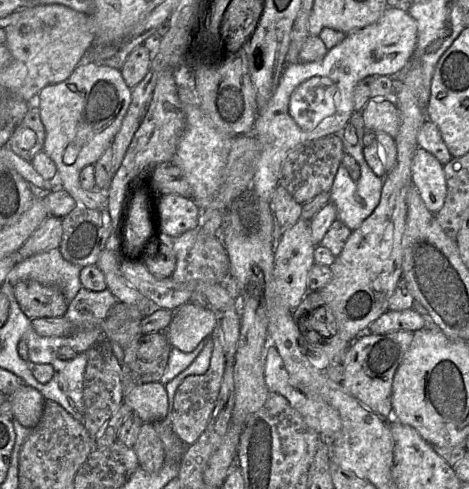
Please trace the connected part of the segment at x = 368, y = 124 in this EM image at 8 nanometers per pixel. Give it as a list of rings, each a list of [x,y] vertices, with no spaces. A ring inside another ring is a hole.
[[[386,98],[370,99],[361,114],[367,131],[383,131],[392,138],[397,136],[400,126],[399,111]]]

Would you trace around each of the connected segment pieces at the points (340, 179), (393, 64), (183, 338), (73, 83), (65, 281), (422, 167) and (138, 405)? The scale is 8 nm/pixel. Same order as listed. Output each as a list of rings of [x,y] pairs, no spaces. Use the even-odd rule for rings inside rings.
[[[359,140],[356,145],[351,144],[344,144],[344,154],[349,154],[351,157],[355,159],[357,164],[360,168],[360,177],[357,181],[353,180],[346,167],[344,166],[343,162],[341,161],[341,164],[338,167],[337,173],[334,178],[333,185],[330,190],[330,202],[334,204],[337,212],[337,219],[339,219],[341,222],[343,222],[351,231],[356,230],[359,228],[362,224],[362,222],[369,217],[374,209],[377,207],[380,201],[381,197],[381,191],[384,183],[384,178],[377,176],[372,169],[367,164],[365,158],[364,158],[364,147],[362,145],[363,140]]]
[[[387,8],[373,24],[346,34],[325,57],[316,62],[286,64],[267,105],[258,111],[249,134],[261,144],[251,190],[270,202],[279,185],[279,172],[289,152],[301,143],[329,134],[342,138],[342,130],[354,111],[356,85],[368,76],[395,76],[413,58],[417,23],[407,10]]]
[[[189,302],[174,310],[165,334],[171,347],[191,352],[202,340],[211,336],[218,321],[218,313],[209,306]]]
[[[81,62],[68,79],[44,87],[34,102],[39,107],[40,118],[46,132],[42,151],[57,167],[55,184],[67,191],[78,206],[91,210],[108,209],[105,192],[84,190],[80,185],[79,174],[85,166],[94,165],[111,146],[131,103],[131,89],[123,80],[120,70]],[[68,147],[77,150],[77,157],[70,165],[63,161]]]
[[[58,248],[36,254],[17,263],[8,273],[6,280],[14,287],[18,282],[24,280],[34,280],[46,286],[58,288],[68,303],[70,303],[82,287],[80,282],[81,267],[66,261]]]
[[[418,147],[411,164],[412,184],[418,190],[427,209],[433,214],[444,204],[447,185],[440,161],[430,152]]]
[[[150,382],[138,385],[124,395],[123,403],[143,421],[151,423],[162,421],[168,413],[168,396],[165,385]]]

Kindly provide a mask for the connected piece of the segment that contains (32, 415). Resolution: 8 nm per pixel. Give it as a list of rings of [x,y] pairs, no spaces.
[[[22,385],[7,397],[12,406],[14,418],[25,428],[33,429],[40,421],[45,399],[29,385]]]

